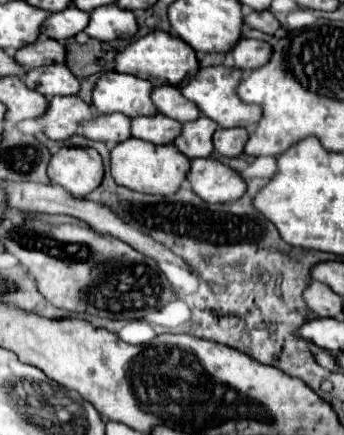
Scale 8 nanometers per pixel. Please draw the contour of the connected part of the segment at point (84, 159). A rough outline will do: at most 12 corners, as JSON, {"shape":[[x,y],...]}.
{"shape":[[62,147],[48,177],[74,197],[102,183],[102,157],[90,147]]}

